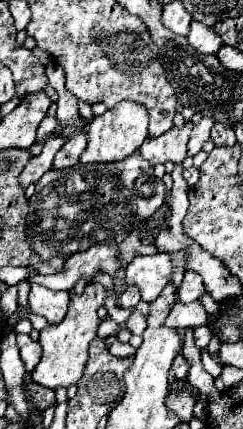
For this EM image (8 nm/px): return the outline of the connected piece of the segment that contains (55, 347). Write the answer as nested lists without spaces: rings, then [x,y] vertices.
[[[88,283],[84,293],[70,293],[70,305],[66,317],[58,325],[46,325],[40,331],[40,345],[42,345],[42,359],[32,371],[32,381],[38,385],[44,385],[48,389],[56,387],[70,387],[78,383],[82,377],[86,359],[88,359],[88,347],[92,339],[96,337],[96,327],[100,323],[98,319],[98,307],[104,305],[106,299],[106,287],[100,283]]]

